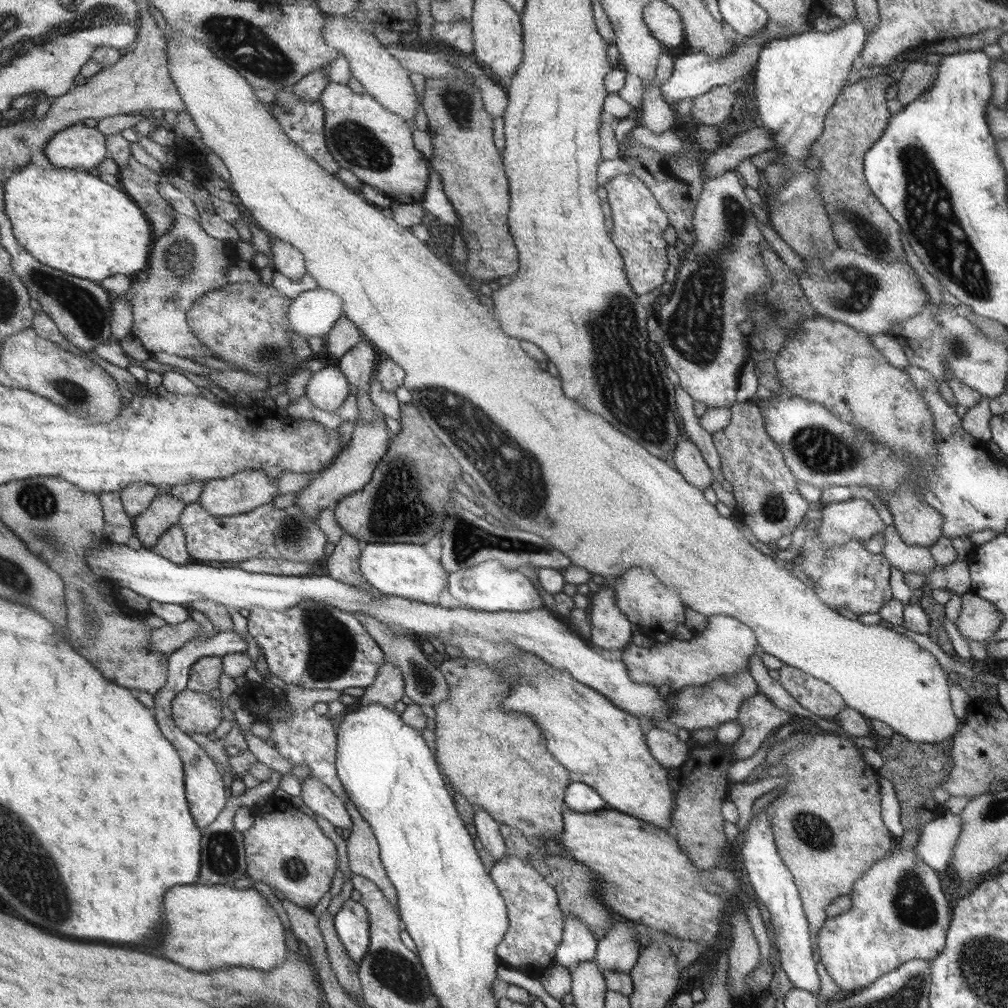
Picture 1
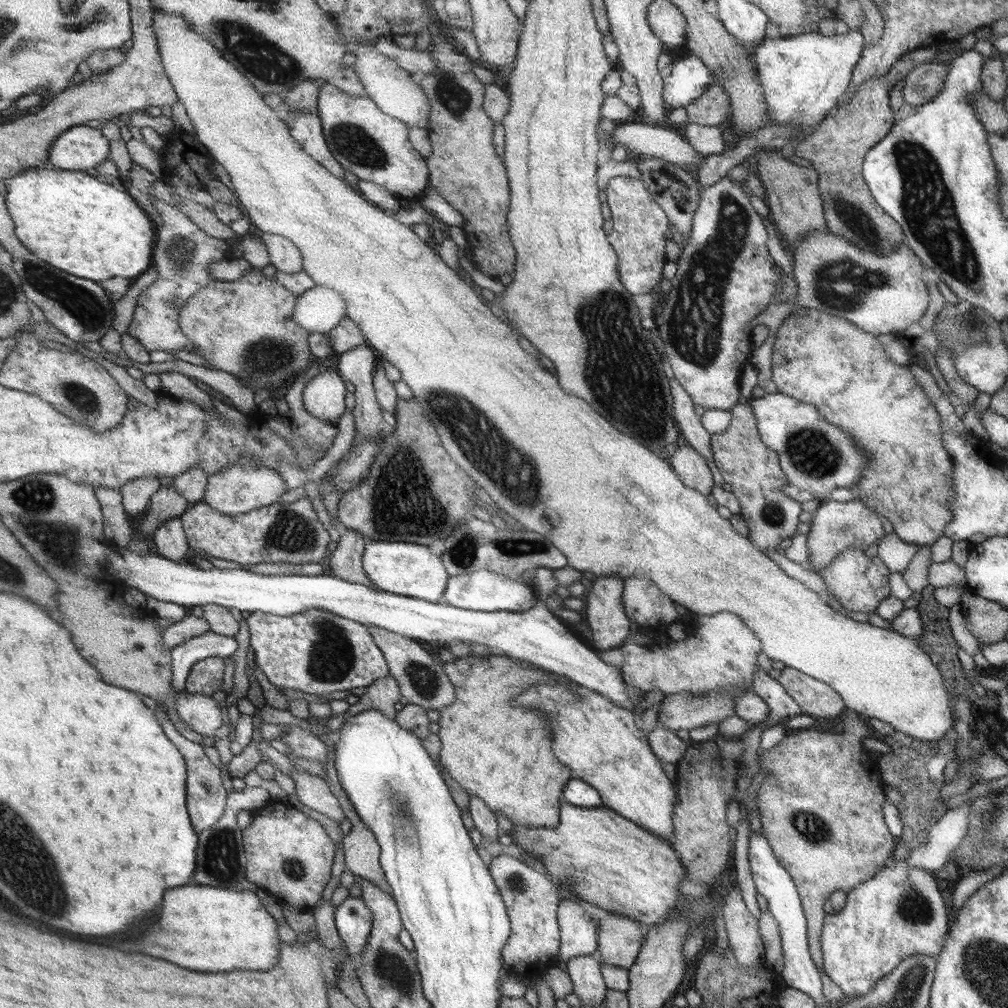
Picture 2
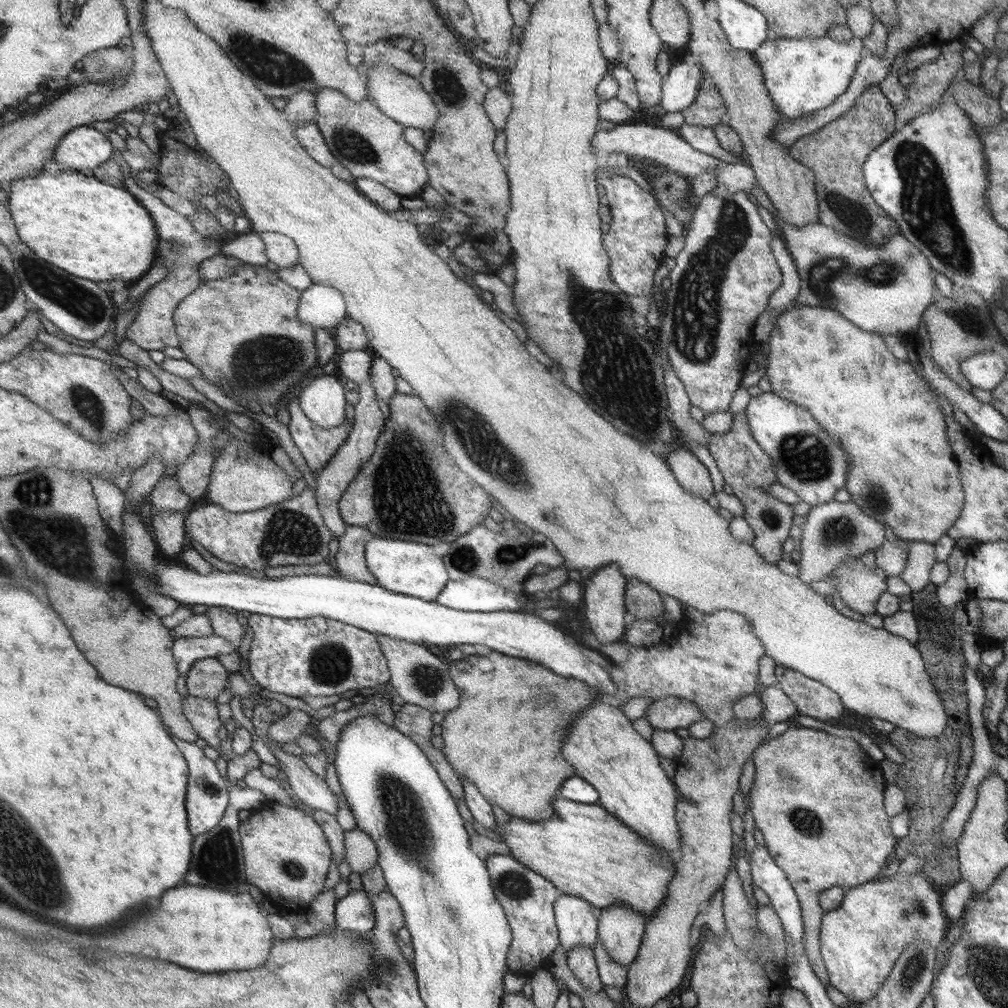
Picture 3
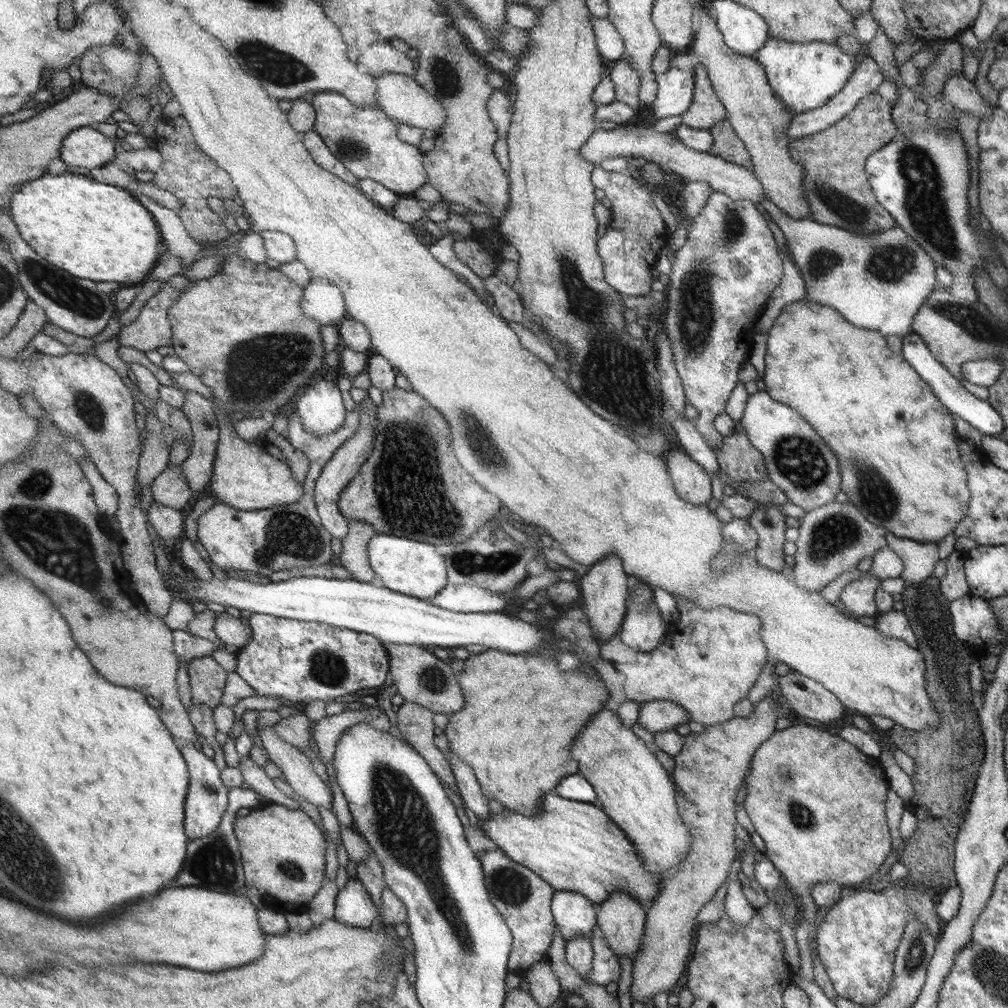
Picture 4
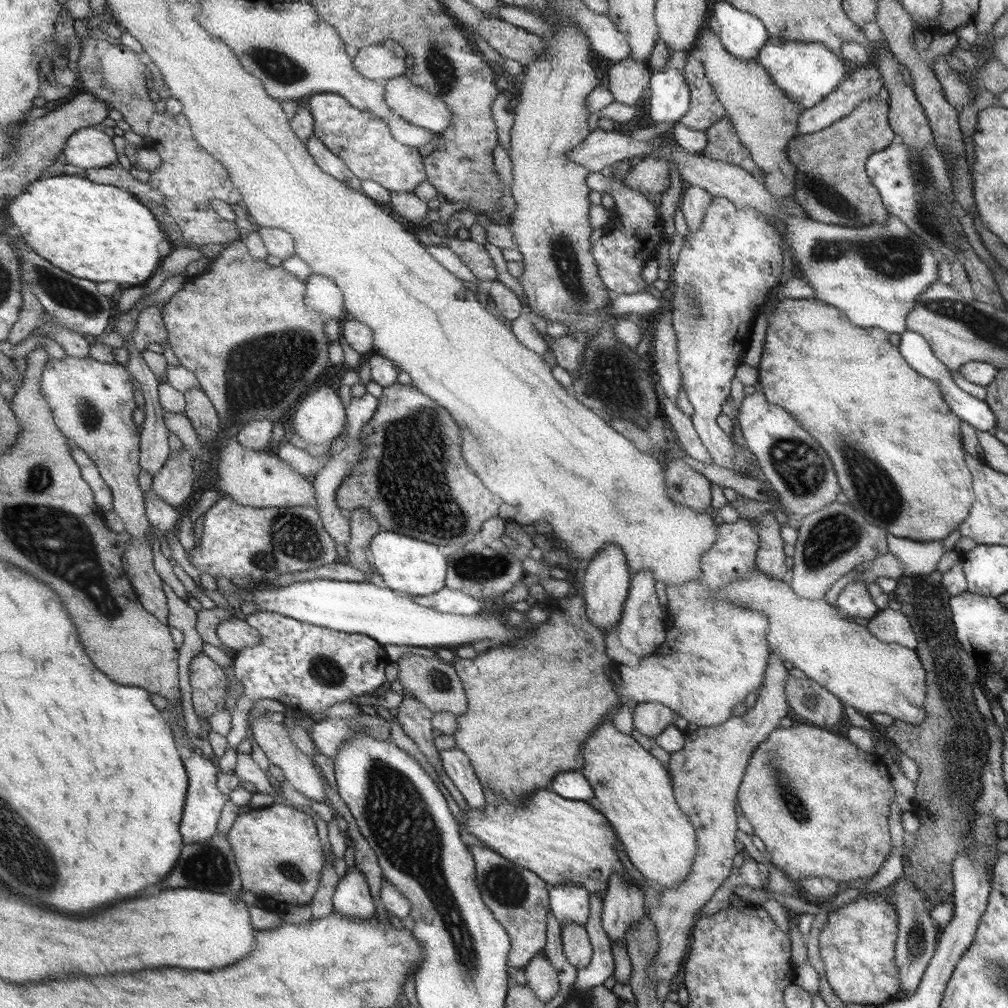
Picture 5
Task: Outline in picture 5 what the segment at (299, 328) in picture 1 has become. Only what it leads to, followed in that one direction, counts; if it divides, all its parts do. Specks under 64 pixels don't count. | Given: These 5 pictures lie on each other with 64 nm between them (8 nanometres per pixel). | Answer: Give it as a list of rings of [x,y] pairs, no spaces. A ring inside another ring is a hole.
[[[309,274],[305,284],[304,304],[313,312],[321,312],[327,319],[338,320],[345,308],[342,292],[329,277],[321,274]]]

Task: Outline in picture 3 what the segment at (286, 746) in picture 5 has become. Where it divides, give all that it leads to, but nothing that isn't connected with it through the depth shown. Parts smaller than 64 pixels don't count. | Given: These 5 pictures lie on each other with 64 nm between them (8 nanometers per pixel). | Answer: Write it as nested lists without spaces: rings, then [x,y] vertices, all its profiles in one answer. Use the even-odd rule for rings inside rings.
[[[267,738],[267,744],[269,751],[277,759],[280,770],[287,776],[293,797],[313,810],[335,815],[337,798],[329,790],[324,779],[313,773],[298,756],[282,751],[273,738]]]

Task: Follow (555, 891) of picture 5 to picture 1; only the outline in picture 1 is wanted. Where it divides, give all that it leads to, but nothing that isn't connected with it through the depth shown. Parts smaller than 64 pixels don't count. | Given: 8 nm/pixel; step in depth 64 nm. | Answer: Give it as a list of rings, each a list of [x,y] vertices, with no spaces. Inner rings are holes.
[[[563,914],[564,932],[563,939],[556,949],[554,964],[562,966],[569,971],[573,964],[589,962],[596,956],[596,940],[591,930],[576,917],[567,917]]]

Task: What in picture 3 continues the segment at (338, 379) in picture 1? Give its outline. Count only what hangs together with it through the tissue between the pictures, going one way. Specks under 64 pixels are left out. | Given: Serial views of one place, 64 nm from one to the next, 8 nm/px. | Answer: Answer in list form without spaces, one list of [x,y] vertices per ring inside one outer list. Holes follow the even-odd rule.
[[[334,375],[310,378],[298,394],[297,403],[318,428],[340,427],[343,422],[343,386]]]

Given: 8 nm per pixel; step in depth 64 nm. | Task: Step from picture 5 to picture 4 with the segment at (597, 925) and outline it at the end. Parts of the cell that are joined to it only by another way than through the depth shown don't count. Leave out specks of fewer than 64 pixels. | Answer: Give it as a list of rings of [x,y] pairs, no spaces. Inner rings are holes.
[[[597,926],[592,929],[590,940],[592,941],[592,972],[583,979],[584,982],[589,986],[601,987],[605,987],[609,982],[617,983],[621,973],[619,961],[607,947]]]

